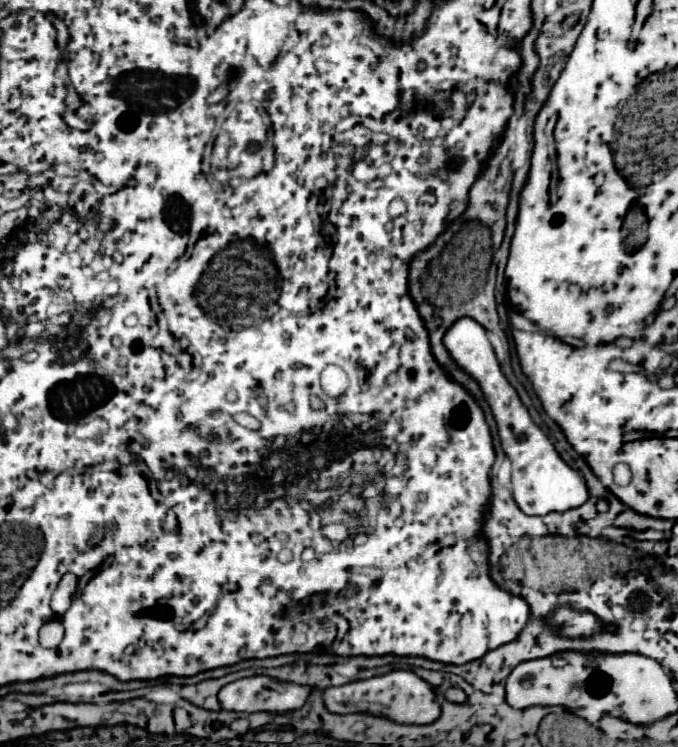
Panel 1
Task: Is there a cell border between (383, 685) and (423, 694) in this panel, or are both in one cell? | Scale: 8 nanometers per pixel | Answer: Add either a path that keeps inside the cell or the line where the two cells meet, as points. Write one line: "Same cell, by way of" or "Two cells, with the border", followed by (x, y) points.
Same cell, by way of (395, 676)

